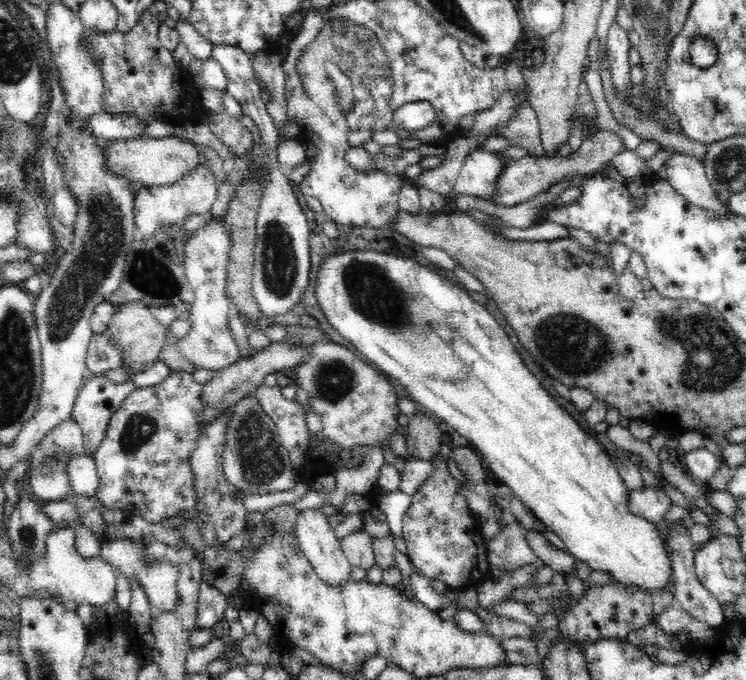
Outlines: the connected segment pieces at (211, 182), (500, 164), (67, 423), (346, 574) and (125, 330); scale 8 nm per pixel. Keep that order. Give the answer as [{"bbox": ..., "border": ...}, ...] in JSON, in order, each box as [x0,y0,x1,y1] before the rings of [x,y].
[{"bbox":[133,165,219,241],"border":[[[196,165],[190,172],[177,183],[168,186],[143,186],[135,194],[133,209],[135,223],[135,238],[149,241],[151,236],[162,226],[182,224],[190,214],[208,217],[210,208],[216,200],[219,183],[213,173],[204,165]]]},{"bbox":[452,146,511,200],"border":[[[478,146],[472,149],[464,159],[460,168],[460,174],[452,188],[457,196],[478,196],[482,200],[489,200],[492,187],[500,171],[511,160],[498,159],[496,154]]]},{"bbox":[26,417,86,501],"border":[[[70,417],[52,428],[28,458],[30,468],[26,474],[26,484],[38,500],[67,501],[75,494],[67,477],[68,462],[73,455],[86,455],[86,446],[81,427]]]},{"bbox":[293,508,352,586],"border":[[[310,508],[298,515],[293,532],[296,534],[301,552],[314,567],[318,578],[326,584],[342,586],[344,582],[352,579],[351,565],[344,555],[340,542],[334,535],[334,529],[332,530],[328,524],[328,517],[320,511],[320,508]]]},{"bbox":[104,301,167,380],"border":[[[132,301],[124,305],[115,306],[116,310],[110,319],[108,328],[104,333],[116,343],[122,351],[123,364],[127,380],[131,380],[134,373],[139,373],[144,367],[158,361],[158,354],[166,342],[167,328],[154,317],[150,306],[140,301]]]}]

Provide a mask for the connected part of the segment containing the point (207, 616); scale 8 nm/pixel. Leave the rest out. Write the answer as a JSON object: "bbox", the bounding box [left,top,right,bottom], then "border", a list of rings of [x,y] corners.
{"bbox":[196,580,228,628],"border":[[[204,580],[200,583],[197,601],[196,628],[212,628],[216,622],[224,619],[228,597]]]}

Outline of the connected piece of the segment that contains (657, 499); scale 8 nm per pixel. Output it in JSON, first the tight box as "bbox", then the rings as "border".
{"bbox":[629,486,673,523],"border":[[[644,486],[629,495],[630,511],[653,523],[660,522],[672,505],[673,501],[668,498],[668,494],[656,488]]]}

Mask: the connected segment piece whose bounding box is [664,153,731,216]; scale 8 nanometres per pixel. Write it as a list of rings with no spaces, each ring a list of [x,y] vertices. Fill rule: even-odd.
[[[676,153],[664,162],[668,183],[684,196],[688,202],[700,208],[714,212],[716,215],[727,216],[729,205],[720,203],[718,193],[714,191],[708,180],[705,166],[700,159],[683,153]]]

